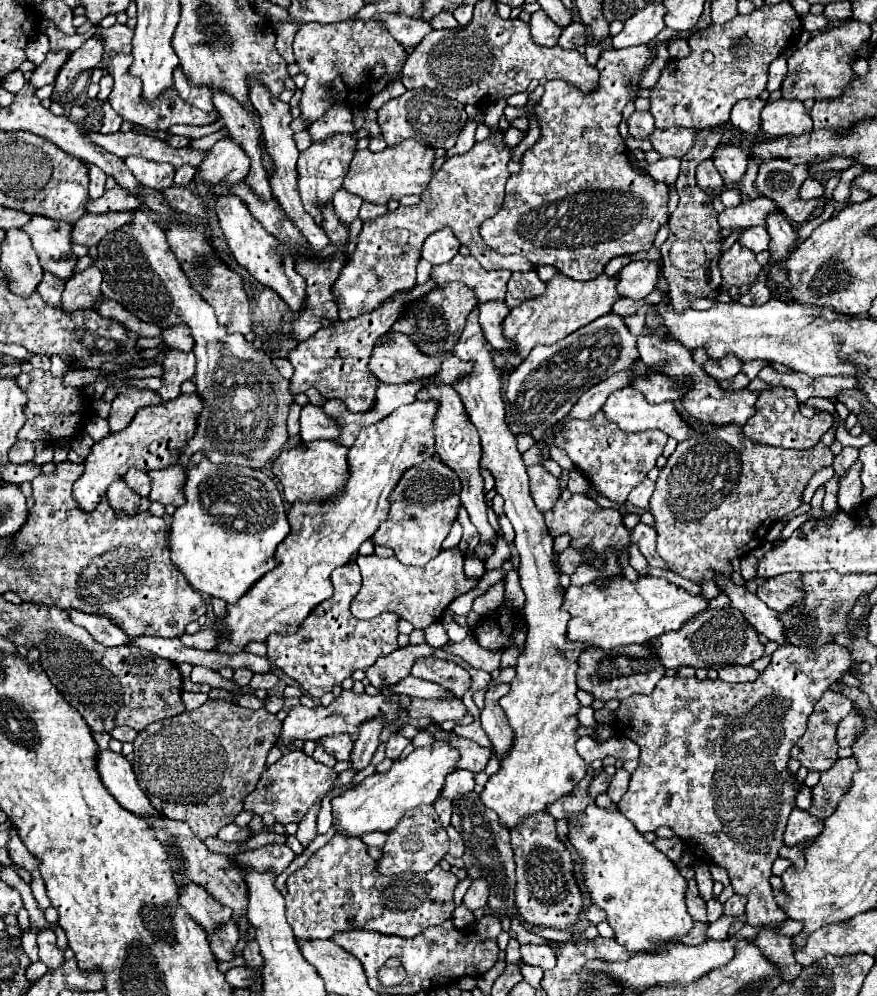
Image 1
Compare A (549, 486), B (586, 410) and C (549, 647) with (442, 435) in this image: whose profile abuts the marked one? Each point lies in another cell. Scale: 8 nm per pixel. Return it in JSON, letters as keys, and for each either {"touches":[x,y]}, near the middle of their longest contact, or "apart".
{"A":"apart","B":"apart","C":{"touches":[470,420]}}

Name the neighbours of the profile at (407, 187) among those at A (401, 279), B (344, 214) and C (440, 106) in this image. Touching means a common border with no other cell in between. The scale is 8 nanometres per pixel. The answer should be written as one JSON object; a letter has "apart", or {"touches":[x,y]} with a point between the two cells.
{"A":{"touches":[427,184]},"B":{"touches":[353,193]},"C":{"touches":[415,141]}}

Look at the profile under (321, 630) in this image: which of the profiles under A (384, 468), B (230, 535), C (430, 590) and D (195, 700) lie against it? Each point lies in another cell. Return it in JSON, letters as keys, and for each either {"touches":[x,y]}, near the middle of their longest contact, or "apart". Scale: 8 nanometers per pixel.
{"A":{"touches":[313,608]},"B":"apart","C":{"touches":[355,596]},"D":"apart"}

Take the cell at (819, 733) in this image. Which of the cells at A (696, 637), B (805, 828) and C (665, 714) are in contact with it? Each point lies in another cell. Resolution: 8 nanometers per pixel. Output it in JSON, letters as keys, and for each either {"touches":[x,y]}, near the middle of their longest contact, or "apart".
{"A":"apart","B":"apart","C":{"touches":[807,722]}}

